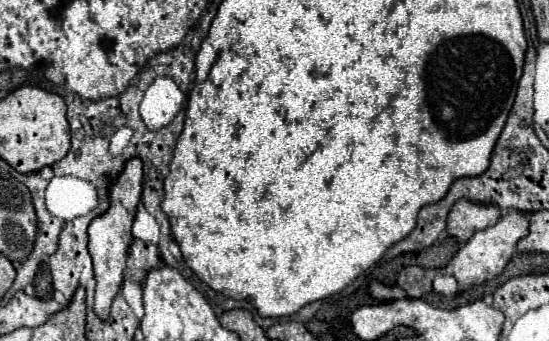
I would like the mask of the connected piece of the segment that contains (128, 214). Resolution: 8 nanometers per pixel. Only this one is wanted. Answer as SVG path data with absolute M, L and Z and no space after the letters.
M132 157L126 161L124 169L118 173L116 181L110 183L110 207L106 209L106 213L102 213L100 217L96 217L90 227L88 227L88 235L90 235L90 243L88 243L88 251L92 255L94 261L94 277L96 281L94 313L100 319L106 319L110 313L110 305L112 299L116 297L120 285L122 285L122 273L126 267L126 257L128 257L128 247L132 241L132 221L136 215L136 205L140 201L140 193L142 193L142 161L140 157Z

